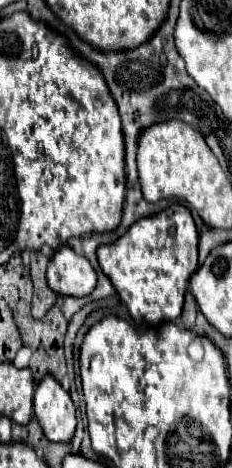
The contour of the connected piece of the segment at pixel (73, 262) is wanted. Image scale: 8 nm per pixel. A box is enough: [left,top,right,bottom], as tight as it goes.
[47,245,97,297]

